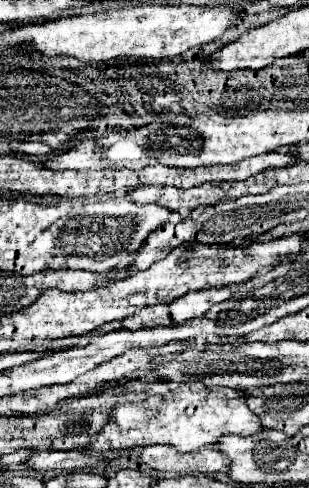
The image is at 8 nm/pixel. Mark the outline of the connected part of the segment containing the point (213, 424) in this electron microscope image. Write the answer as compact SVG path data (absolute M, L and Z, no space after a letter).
M183 382L175 388L171 400L151 396L143 402L127 402L117 406L105 428L91 438L91 444L85 448L93 454L105 452L111 448L133 448L133 446L153 446L153 444L171 444L179 452L193 452L203 446L217 444L221 436L239 434L253 436L263 432L261 420L255 412L249 412L243 392L231 392L228 387L205 386L203 382Z

